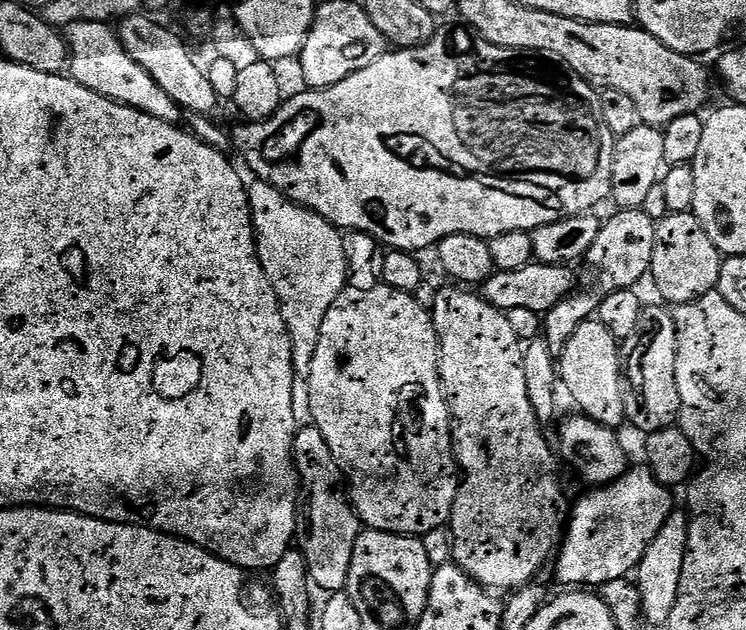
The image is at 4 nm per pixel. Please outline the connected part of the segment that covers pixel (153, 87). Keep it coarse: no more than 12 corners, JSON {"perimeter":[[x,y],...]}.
{"perimeter":[[71,21],[72,79],[167,124],[182,109],[111,23]]}

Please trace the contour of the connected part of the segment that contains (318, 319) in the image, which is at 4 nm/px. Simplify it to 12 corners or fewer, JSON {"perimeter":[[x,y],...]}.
{"perimeter":[[273,184],[248,189],[256,253],[311,370],[349,283],[341,229]]}

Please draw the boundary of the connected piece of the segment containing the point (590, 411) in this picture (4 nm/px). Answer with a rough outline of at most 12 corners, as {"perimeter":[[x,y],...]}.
{"perimeter":[[581,322],[559,379],[589,420],[620,430],[626,368],[614,334]]}

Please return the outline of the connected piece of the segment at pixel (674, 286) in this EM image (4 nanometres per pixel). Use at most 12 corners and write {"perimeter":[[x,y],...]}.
{"perimeter":[[695,212],[657,223],[650,276],[669,305],[713,291],[722,253]]}

